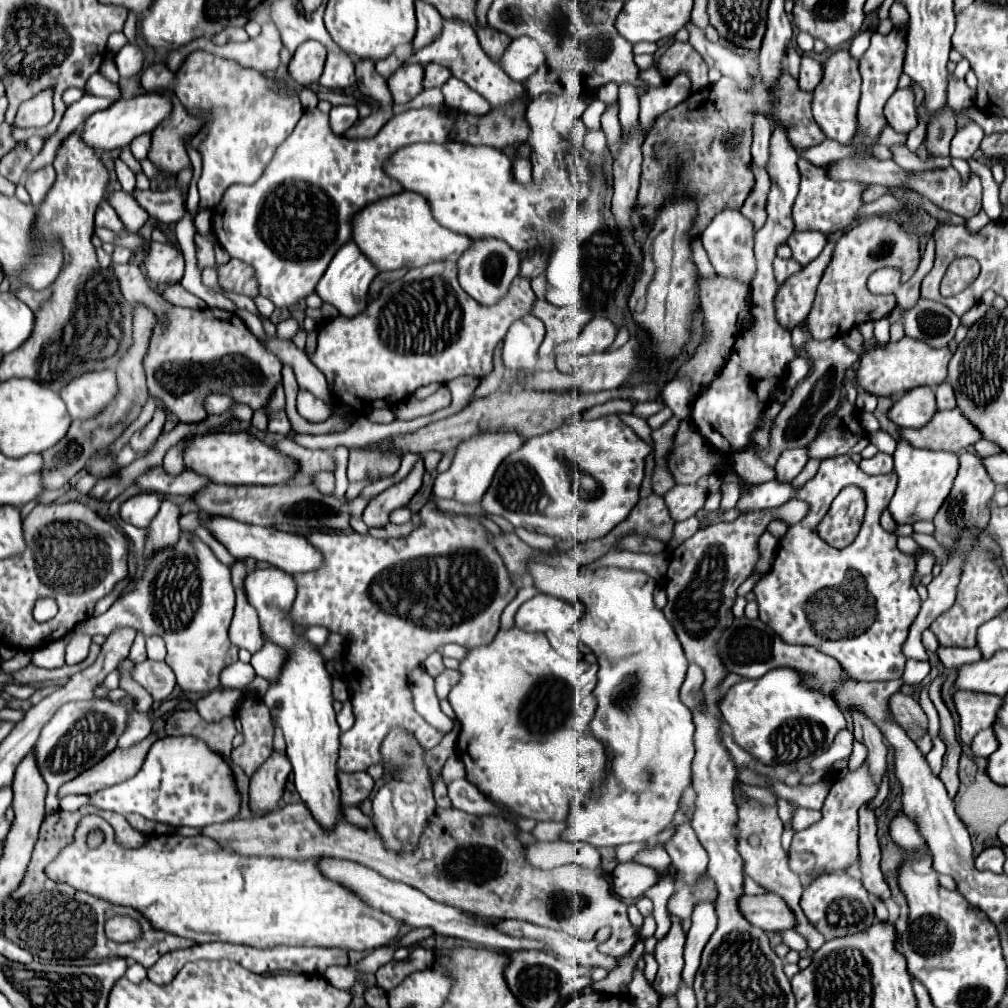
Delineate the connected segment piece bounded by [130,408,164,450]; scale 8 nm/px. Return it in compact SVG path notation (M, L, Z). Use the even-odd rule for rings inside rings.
M156 408L152 420L130 438L130 446L134 450L148 450L160 436L162 426L164 426L164 408Z

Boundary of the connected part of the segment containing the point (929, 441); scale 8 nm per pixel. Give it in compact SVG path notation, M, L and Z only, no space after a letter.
M958 408L942 410L920 430L902 428L900 436L920 448L950 452L960 452L982 440L980 430L976 430L976 426L972 426L972 422L968 422L968 418L964 418Z

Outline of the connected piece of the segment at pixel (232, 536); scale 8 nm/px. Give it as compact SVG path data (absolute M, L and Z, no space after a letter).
M210 516L206 518L206 528L214 534L216 540L220 540L228 552L234 558L254 558L260 562L268 562L288 574L304 574L304 572L316 572L324 566L324 556L316 546L312 546L304 536L288 534L276 528L264 528L264 526L252 526L252 524L242 524L232 518L220 518L220 516Z

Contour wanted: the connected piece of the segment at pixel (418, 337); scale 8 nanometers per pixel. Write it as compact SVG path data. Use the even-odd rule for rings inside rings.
M434 262L434 264L422 266L422 268L414 268L414 270L410 270L404 278L400 278L400 280L396 280L396 282L384 286L384 290L380 292L380 296L378 296L376 300L372 300L372 302L368 304L368 308L366 308L362 314L358 314L358 316L354 316L354 318L336 316L334 320L330 320L330 322L318 332L318 346L316 346L316 352L314 352L314 356L312 356L312 362L314 362L314 364L318 366L318 370L326 376L332 396L336 396L338 402L342 400L342 404L346 404L348 408L356 410L356 414L366 416L366 414L370 414L374 408L384 408L384 406L386 406L386 408L392 408L392 406L396 406L400 400L404 400L406 396L410 396L416 388L428 386L428 384L432 384L432 382L448 384L450 380L454 380L454 378L458 378L458 376L474 376L474 378L484 378L484 376L488 376L488 374L492 372L492 368L494 368L494 350L496 350L498 342L504 338L504 334L508 332L508 328L510 328L516 320L520 320L520 318L524 318L524 316L530 314L530 308L534 306L534 302L536 302L536 296L534 296L532 288L530 288L530 282L528 282L526 278L517 276L513 280L506 298L502 298L496 306L480 306L474 298L470 298L470 296L460 288L458 278L456 278L456 264L454 264L454 262Z

